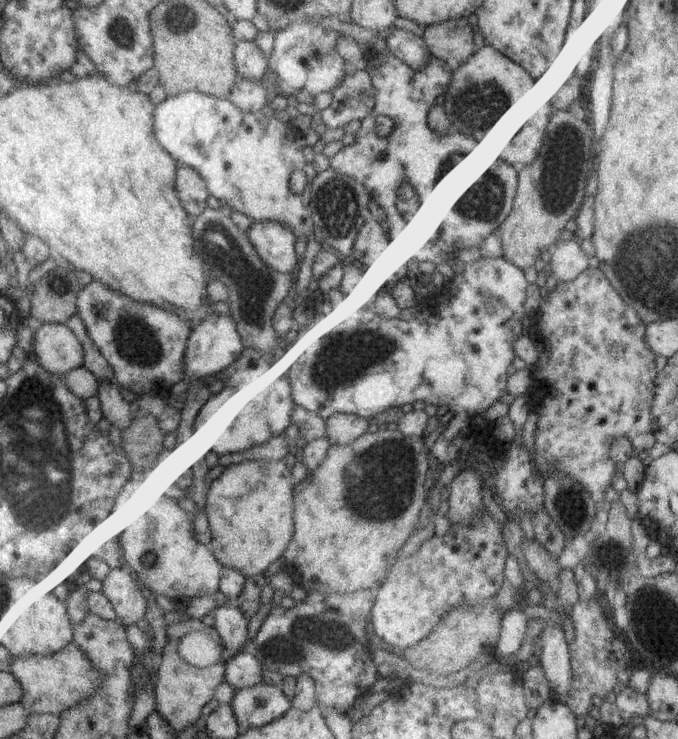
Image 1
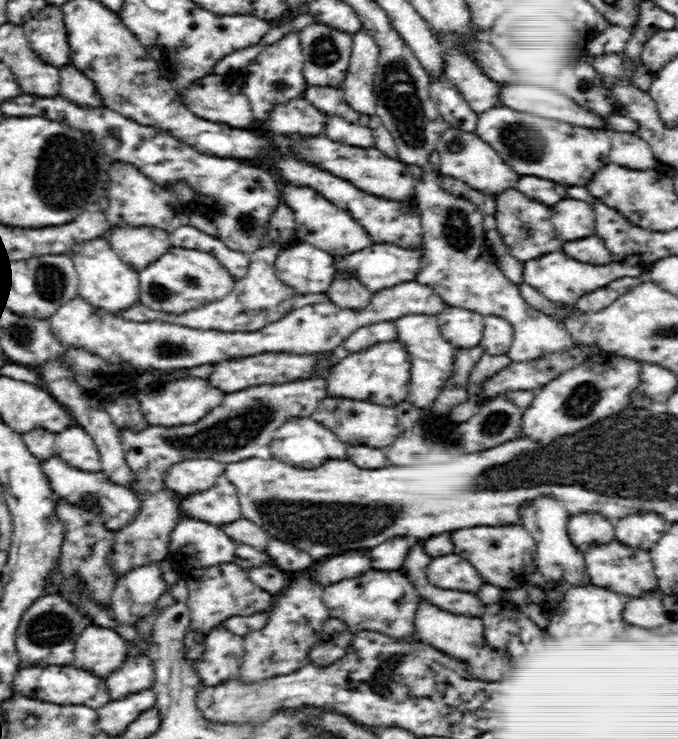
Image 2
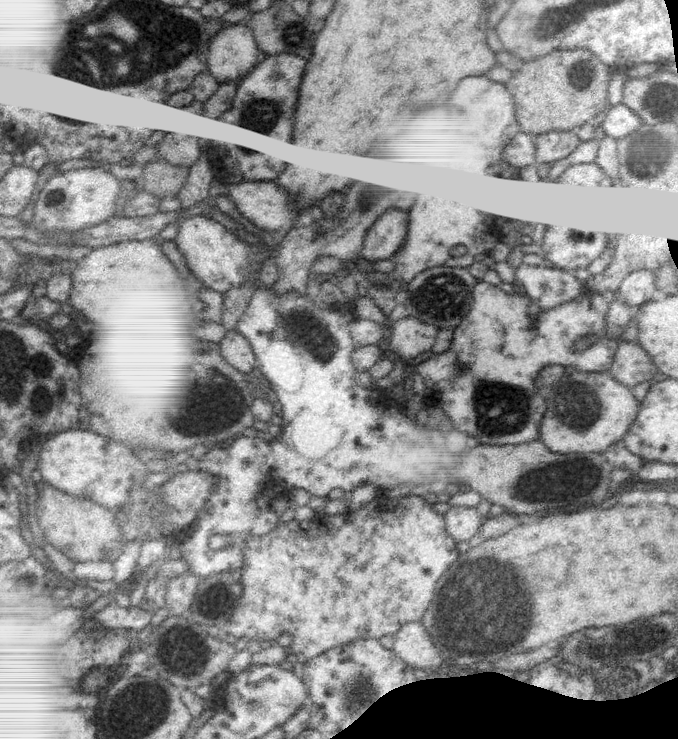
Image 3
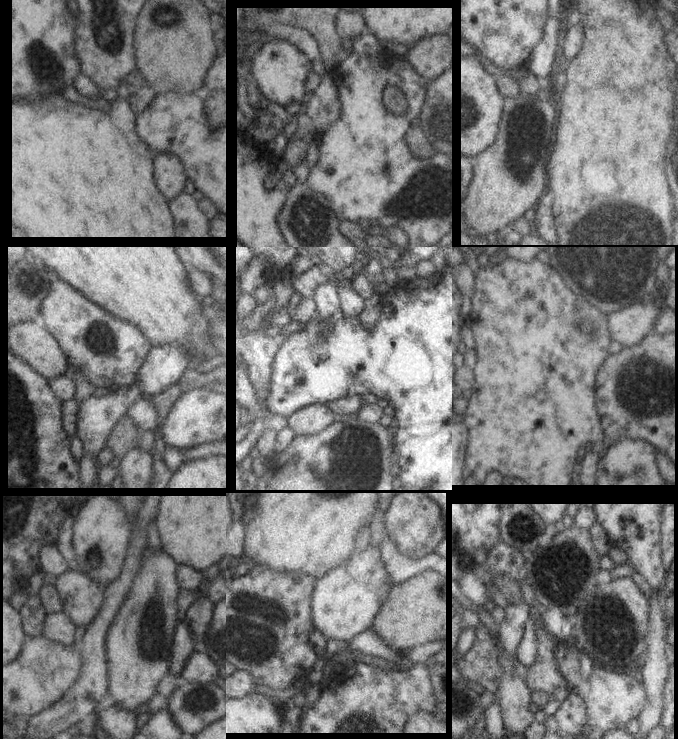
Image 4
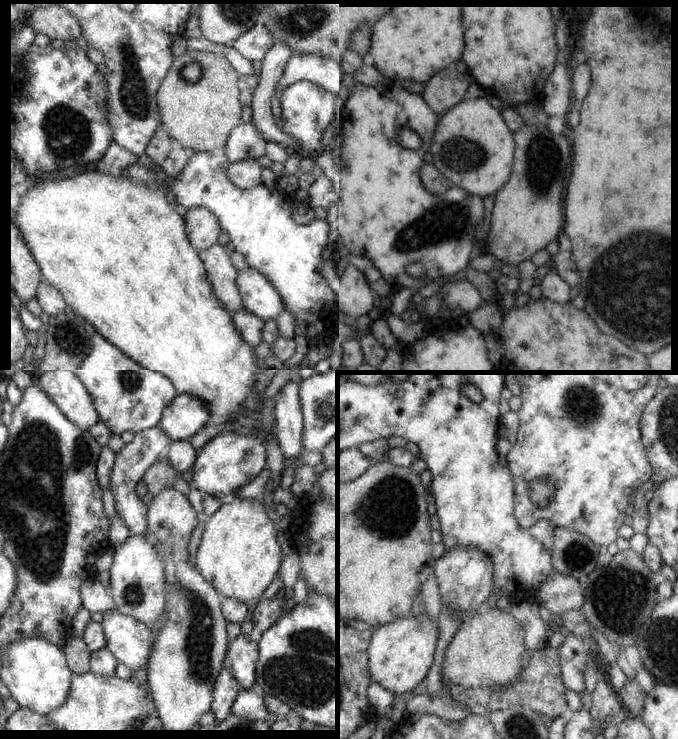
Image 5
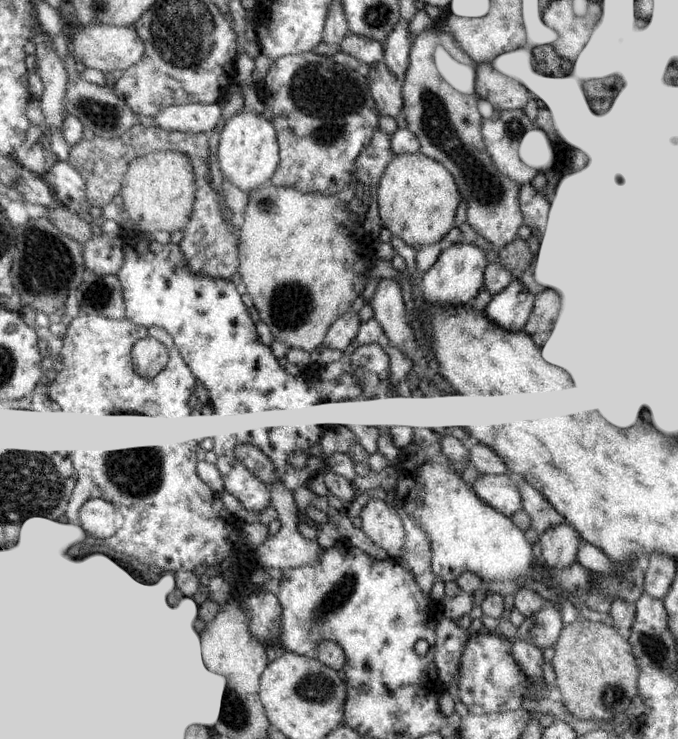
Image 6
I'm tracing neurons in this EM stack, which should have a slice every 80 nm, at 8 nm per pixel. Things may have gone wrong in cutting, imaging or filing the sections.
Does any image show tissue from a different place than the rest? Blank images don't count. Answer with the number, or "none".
2

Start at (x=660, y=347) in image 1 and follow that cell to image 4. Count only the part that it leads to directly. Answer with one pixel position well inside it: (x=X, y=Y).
(x=627, y=325)

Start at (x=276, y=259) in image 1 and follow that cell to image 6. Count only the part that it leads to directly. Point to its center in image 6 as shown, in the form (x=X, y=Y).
(x=498, y=492)

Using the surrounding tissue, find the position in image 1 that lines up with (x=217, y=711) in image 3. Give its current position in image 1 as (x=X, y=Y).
(x=676, y=542)

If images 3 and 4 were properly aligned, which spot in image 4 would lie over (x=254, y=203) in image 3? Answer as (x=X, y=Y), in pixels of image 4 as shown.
(x=169, y=360)

